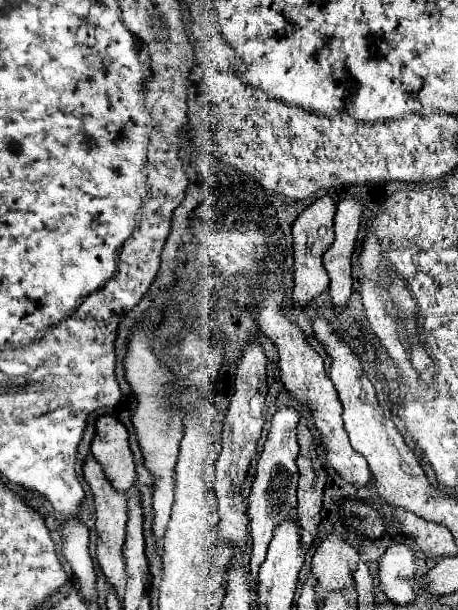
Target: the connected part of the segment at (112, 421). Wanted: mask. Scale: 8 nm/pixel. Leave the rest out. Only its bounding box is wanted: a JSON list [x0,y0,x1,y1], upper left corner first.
[91,416,135,492]

